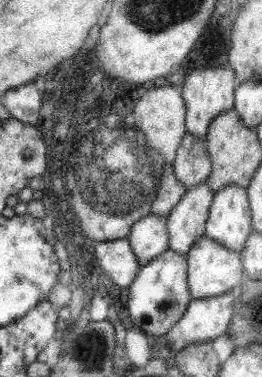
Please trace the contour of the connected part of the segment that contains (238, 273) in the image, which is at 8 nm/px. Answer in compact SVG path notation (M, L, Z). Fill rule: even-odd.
M203 235L197 243L185 254L188 261L188 284L193 299L212 298L231 291L244 281L244 266L241 264L241 254L231 252L225 246L209 240Z

